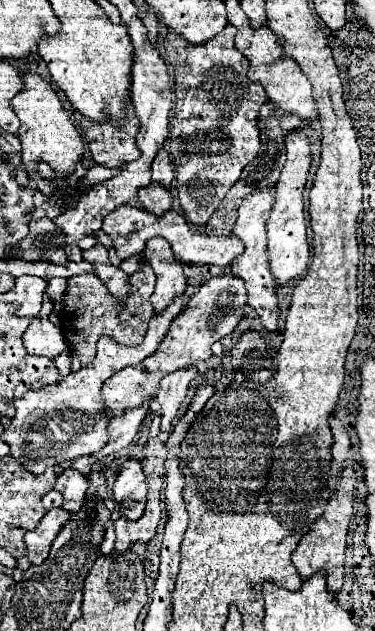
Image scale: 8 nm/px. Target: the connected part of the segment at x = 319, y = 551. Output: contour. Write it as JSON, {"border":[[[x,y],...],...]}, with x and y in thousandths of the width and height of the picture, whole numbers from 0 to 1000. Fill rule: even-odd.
{"border":[[[931,742],[931,748],[915,751],[909,764],[883,773],[883,789],[867,802],[867,811],[851,824],[840,824],[835,837],[803,853],[781,875],[781,891],[792,897],[792,906],[803,919],[829,916],[840,906],[867,903],[872,906],[872,935],[877,938],[904,938],[915,929],[915,887],[920,887],[920,846],[931,843],[931,805],[941,808],[941,792],[947,792],[947,745]],[[931,777],[931,783],[925,783]]]}

